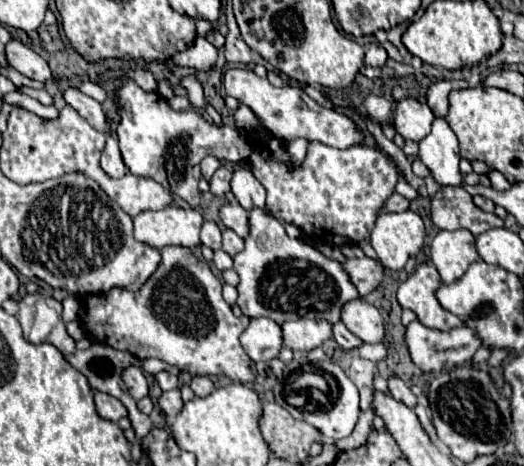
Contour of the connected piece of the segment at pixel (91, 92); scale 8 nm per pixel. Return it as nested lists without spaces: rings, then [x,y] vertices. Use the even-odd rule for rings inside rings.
[[[88,81],[88,83],[82,83],[82,85],[80,85],[80,91],[96,99],[98,102],[103,102],[108,95],[104,87],[100,87],[98,83],[92,83],[92,81]]]

